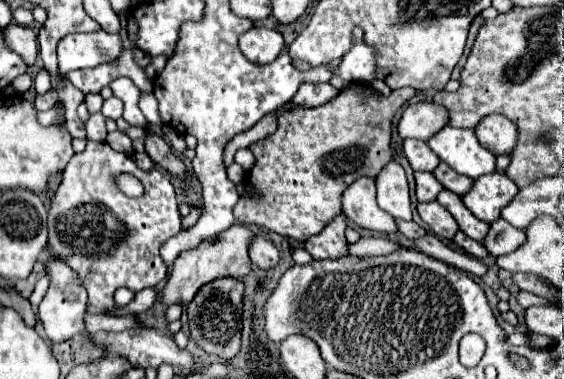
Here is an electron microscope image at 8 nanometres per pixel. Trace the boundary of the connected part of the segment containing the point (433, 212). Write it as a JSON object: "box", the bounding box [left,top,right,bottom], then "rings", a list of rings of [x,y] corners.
{"box":[418,201,458,239],"rings":[[[438,201],[418,203],[418,215],[438,237],[452,239],[458,231],[456,221],[452,219],[452,215],[448,215],[448,211],[444,211],[444,207],[440,207]]]}

